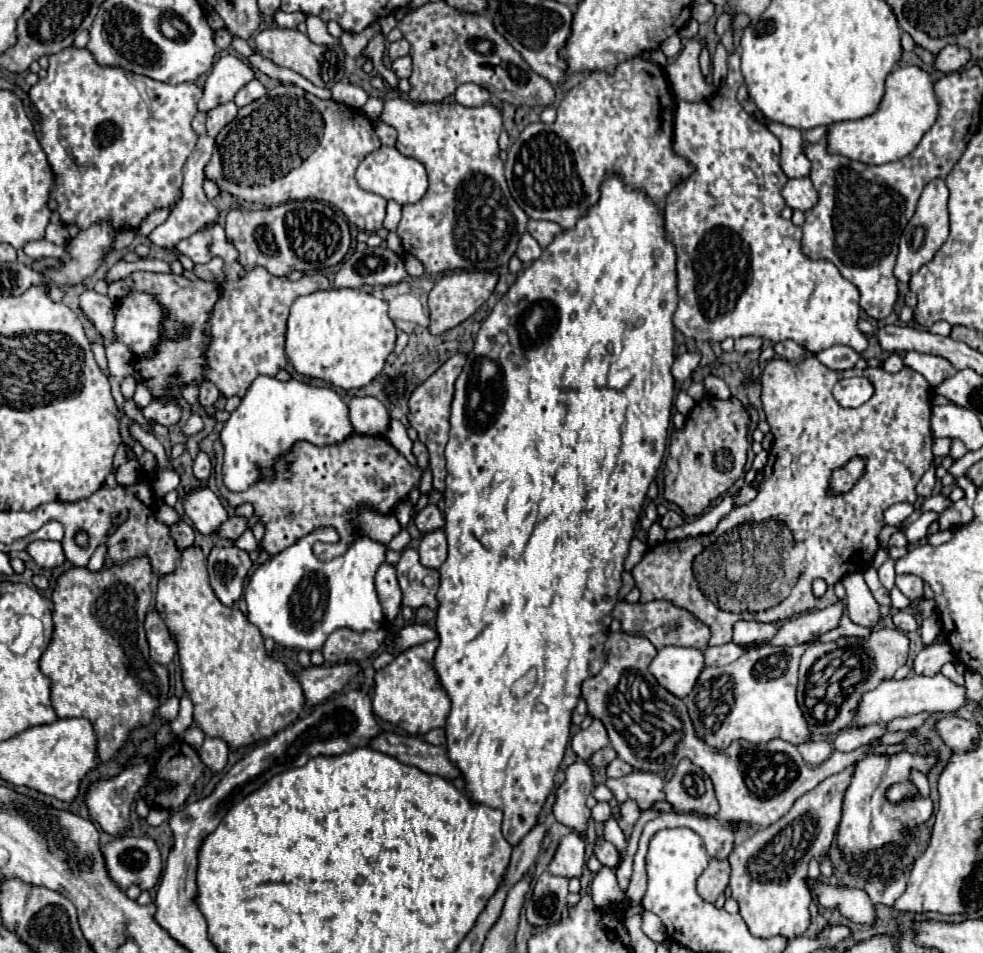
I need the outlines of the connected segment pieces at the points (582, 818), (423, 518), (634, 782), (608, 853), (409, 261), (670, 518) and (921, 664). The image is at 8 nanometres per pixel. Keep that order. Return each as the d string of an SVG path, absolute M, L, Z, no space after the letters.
M578 760L570 764L564 772L564 780L556 790L556 802L552 806L554 818L576 830L578 834L586 832L590 820L590 810L586 808L586 796L594 790L592 770L586 762Z
M428 504L424 510L420 510L416 516L414 516L414 522L418 526L418 530L422 534L426 532L432 532L432 530L438 530L444 526L444 516L442 512L438 510L438 506L434 504Z
M634 770L622 778L608 778L606 786L612 790L614 798L620 804L626 800L634 800L640 812L674 812L672 804L668 804L664 798L664 780L654 772Z
M598 838L598 840L594 842L592 852L594 852L594 856L596 856L604 866L608 866L608 868L614 868L614 866L618 864L618 850L616 850L610 842L606 842L604 838Z
M407 254L404 257L404 262L408 274L412 277L419 277L425 271L423 264L415 256Z
M668 510L668 512L660 518L660 524L662 524L664 528L676 528L676 526L682 526L682 524L684 524L684 518L682 518L682 514L678 514L678 512L674 512L674 510Z
M932 644L928 648L924 648L916 660L914 660L914 672L916 674L924 674L924 676L934 676L940 672L940 668L946 662L952 662L954 654L952 648L948 644Z

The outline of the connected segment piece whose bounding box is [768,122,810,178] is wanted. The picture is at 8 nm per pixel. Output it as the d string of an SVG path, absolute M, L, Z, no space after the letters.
M768 122L768 130L782 142L780 166L788 178L804 178L810 174L810 160L804 154L804 140L798 128L790 128L778 122Z

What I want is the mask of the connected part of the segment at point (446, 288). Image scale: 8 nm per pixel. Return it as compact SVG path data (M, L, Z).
M452 272L444 274L434 288L428 294L428 308L430 308L430 332L432 334L442 334L466 318L470 318L492 294L494 286L498 282L498 276L488 274L488 272Z

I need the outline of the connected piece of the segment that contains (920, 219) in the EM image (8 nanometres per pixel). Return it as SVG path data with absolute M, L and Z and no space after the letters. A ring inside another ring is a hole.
M936 178L928 182L928 186L924 186L916 212L908 222L904 234L900 236L900 252L894 266L894 276L900 282L910 282L910 276L918 272L922 264L930 262L930 258L940 250L946 238L948 238L948 188L940 178Z

